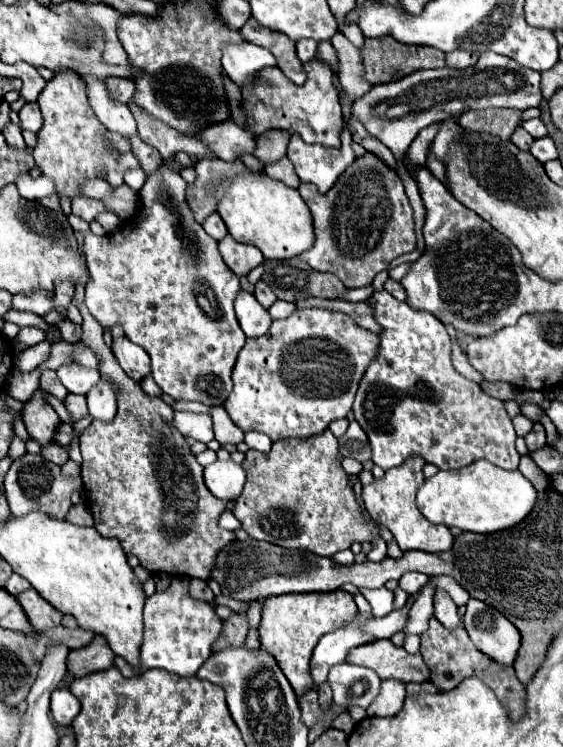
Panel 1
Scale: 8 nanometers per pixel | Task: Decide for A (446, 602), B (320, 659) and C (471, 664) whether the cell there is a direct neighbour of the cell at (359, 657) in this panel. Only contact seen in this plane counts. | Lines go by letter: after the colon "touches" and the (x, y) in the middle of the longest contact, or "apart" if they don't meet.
A: apart
B: touches (358, 646)
C: touches (426, 663)

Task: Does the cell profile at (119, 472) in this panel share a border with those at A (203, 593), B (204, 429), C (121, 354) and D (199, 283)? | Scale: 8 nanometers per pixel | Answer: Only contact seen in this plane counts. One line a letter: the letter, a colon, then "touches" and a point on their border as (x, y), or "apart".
A: touches (198, 578)
B: touches (175, 426)
C: touches (121, 366)
D: touches (93, 315)

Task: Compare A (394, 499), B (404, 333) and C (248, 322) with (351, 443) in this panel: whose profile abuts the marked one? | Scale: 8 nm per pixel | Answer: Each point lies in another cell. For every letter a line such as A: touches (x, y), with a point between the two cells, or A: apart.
A: apart
B: touches (366, 435)
C: apart

